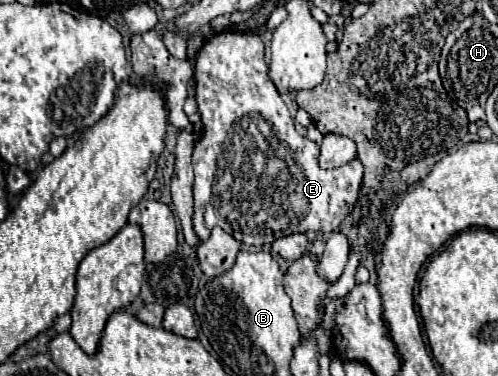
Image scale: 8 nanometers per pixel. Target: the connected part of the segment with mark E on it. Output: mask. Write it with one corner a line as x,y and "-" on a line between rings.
220,32
206,40
196,56
196,102
202,116
204,134
194,144
194,232
202,242
208,240
210,230
220,226
226,234
242,236
242,244
264,248
274,238
306,232
334,232
340,222
352,212
358,200
362,182
362,162
358,158
344,166
324,170
318,164
320,144
300,136
294,120
276,92
276,86
266,76
268,66
264,60
264,44
254,32

